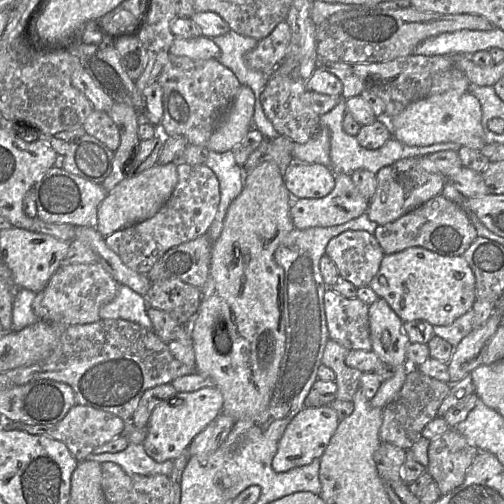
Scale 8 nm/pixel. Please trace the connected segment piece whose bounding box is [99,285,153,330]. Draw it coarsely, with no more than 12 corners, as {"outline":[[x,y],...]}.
{"outline":[[120,285],[100,319],[124,319],[153,330],[144,296]]}

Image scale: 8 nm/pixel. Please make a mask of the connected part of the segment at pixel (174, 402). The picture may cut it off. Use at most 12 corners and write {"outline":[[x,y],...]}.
{"outline":[[217,387],[158,404],[142,443],[158,463],[175,460],[221,413]]}

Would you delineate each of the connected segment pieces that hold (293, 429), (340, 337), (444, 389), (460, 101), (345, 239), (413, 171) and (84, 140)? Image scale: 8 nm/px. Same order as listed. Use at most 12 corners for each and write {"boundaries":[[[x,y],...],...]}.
{"boundaries":[[[325,405],[287,425],[271,466],[287,472],[326,450],[340,420]],[[328,287],[330,339],[372,350],[368,304]],[[411,368],[382,409],[380,443],[411,450],[450,383]],[[471,92],[416,101],[387,119],[409,146],[486,145]],[[348,230],[325,255],[341,277],[369,286],[385,253],[373,234]],[[418,157],[376,173],[367,214],[393,222],[447,184]],[[85,133],[72,140],[66,171],[101,184],[114,152]]]}

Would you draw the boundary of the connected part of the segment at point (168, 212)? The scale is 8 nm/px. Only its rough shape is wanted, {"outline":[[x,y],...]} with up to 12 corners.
{"outline":[[204,164],[151,218],[105,237],[146,275],[169,249],[207,233],[220,202]]}

